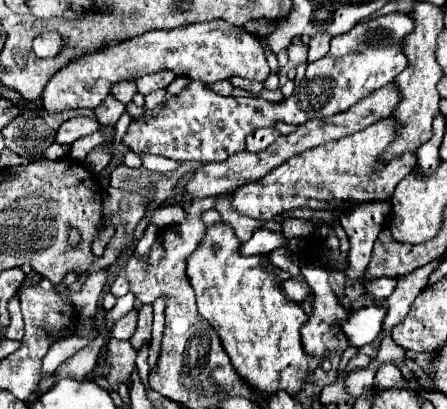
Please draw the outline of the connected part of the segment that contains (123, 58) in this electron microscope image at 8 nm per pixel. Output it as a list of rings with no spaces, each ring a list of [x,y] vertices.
[[[226,21],[210,23],[192,23],[178,29],[158,29],[138,35],[134,39],[122,41],[116,47],[110,45],[104,51],[80,57],[76,63],[68,63],[64,69],[52,75],[44,89],[42,105],[46,111],[64,111],[64,109],[96,109],[106,95],[110,85],[116,81],[136,81],[142,75],[168,69],[174,75],[200,79],[204,83],[214,83],[230,77],[244,77],[250,81],[264,81],[270,73],[270,67],[264,57],[264,49],[252,33],[230,25]]]

